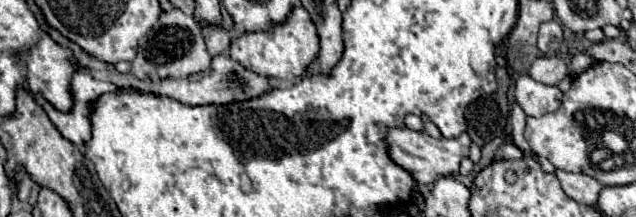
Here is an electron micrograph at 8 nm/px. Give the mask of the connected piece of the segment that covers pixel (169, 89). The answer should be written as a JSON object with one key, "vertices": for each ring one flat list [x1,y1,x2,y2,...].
{"vertices":[[216,55,212,59,212,69,208,69,204,73,196,73,196,75,190,75,186,79,162,79,158,95,172,97,184,105,196,107,196,105,230,105,230,103,250,101,250,99,262,97,268,91,272,91,268,77,246,69,238,61,232,61,230,57]]}

